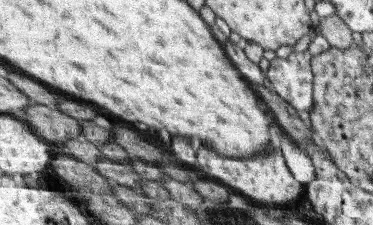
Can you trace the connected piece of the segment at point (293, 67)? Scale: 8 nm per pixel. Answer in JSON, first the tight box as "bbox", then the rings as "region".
{"bbox":[267,51,315,114],"region":[[[309,51],[291,53],[285,59],[277,58],[271,61],[267,72],[273,90],[303,114],[309,112],[315,104],[313,58]]]}

